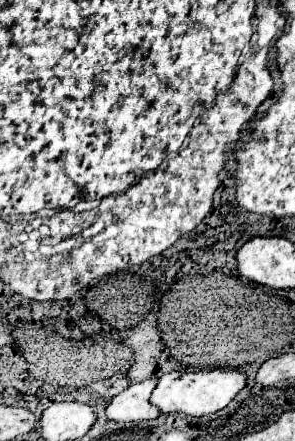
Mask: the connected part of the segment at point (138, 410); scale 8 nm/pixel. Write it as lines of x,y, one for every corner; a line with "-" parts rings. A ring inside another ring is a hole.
145,379
135,383
115,395
105,409
109,421
143,421
143,419
157,419
161,413
149,403
149,395
155,387
157,379

